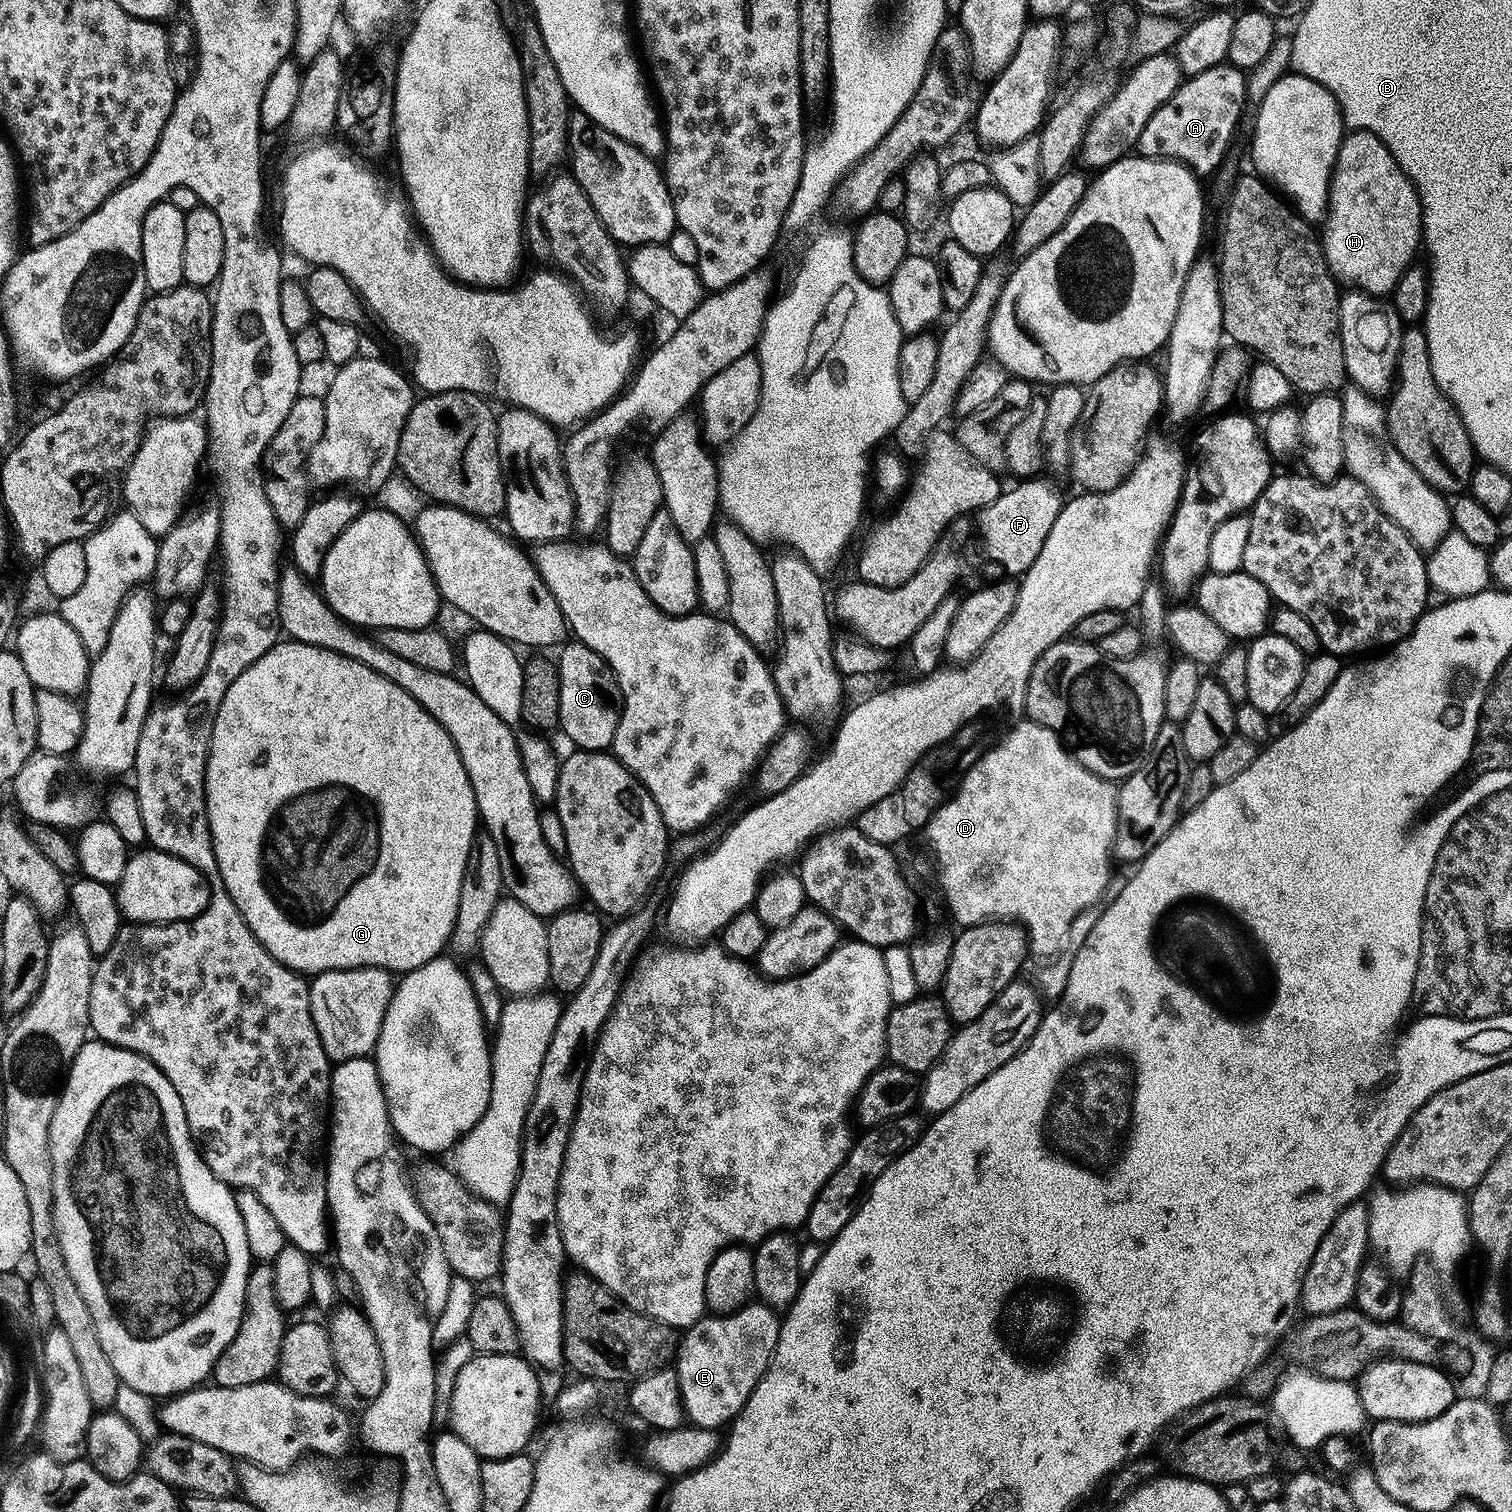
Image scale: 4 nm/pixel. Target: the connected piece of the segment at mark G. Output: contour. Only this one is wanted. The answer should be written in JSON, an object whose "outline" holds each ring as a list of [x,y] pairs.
{"outline":[[[291,638],[278,642],[266,654],[262,654],[262,658],[258,658],[258,662],[254,662],[254,666],[250,666],[246,670],[242,670],[242,674],[238,674],[234,686],[230,686],[230,690],[226,690],[226,698],[222,698],[222,706],[218,706],[218,718],[214,722],[214,734],[210,742],[208,765],[204,775],[204,797],[208,807],[208,825],[212,831],[214,854],[225,890],[230,894],[234,906],[238,906],[238,910],[242,914],[246,926],[254,934],[254,938],[258,938],[258,942],[275,960],[291,968],[292,971],[301,974],[309,974],[308,972],[319,974],[347,968],[385,968],[387,972],[403,974],[413,972],[415,968],[420,968],[426,962],[437,959],[449,945],[452,927],[454,927],[458,914],[458,898],[463,870],[466,869],[467,855],[472,849],[472,842],[478,833],[478,813],[474,790],[470,786],[468,775],[458,758],[458,750],[454,746],[450,734],[446,734],[446,730],[442,730],[440,723],[417,700],[410,698],[410,694],[406,694],[406,690],[402,690],[402,686],[382,678],[382,674],[370,670],[370,666],[362,666],[362,662],[354,662],[342,654],[334,654],[325,648],[303,644]]]}

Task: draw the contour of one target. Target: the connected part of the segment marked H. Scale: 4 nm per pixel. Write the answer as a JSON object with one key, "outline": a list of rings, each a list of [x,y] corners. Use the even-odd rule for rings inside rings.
{"outline":[[[1349,131],[1340,142],[1336,164],[1332,167],[1332,181],[1328,186],[1328,211],[1322,221],[1324,233],[1319,233],[1320,247],[1332,279],[1352,290],[1367,292],[1369,296],[1387,297],[1394,290],[1398,278],[1413,267],[1416,251],[1422,248],[1420,199],[1410,178],[1374,134]]]}

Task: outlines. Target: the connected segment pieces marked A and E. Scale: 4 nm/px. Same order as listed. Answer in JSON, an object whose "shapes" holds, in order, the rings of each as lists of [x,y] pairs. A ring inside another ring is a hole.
{"shapes":[[[[1225,62],[1210,70],[1202,70],[1202,74],[1187,77],[1178,86],[1176,93],[1161,108],[1154,110],[1150,122],[1146,122],[1142,134],[1138,134],[1135,151],[1152,160],[1176,160],[1196,173],[1197,177],[1205,178],[1204,176],[1210,175],[1223,162],[1224,155],[1232,144],[1232,135],[1236,132],[1236,126],[1240,122],[1240,115],[1244,112],[1247,99],[1245,69],[1236,68],[1233,64]]],[[[749,1302],[737,1312],[705,1314],[695,1326],[683,1329],[674,1351],[674,1371],[689,1425],[713,1430],[731,1425],[768,1369],[781,1323],[776,1310]]]]}

